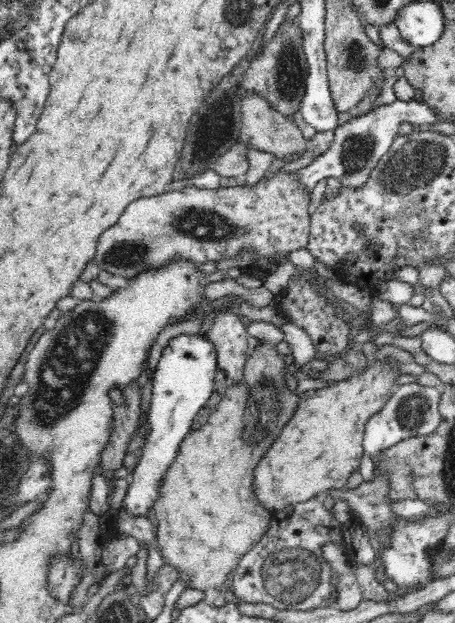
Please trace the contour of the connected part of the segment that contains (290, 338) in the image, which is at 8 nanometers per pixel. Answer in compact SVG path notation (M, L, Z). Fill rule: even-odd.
M291 321L288 324L281 324L279 330L283 332L284 341L290 348L290 354L293 356L293 368L297 370L297 376L299 376L303 372L303 366L313 361L317 354L311 335L303 327L297 326Z

